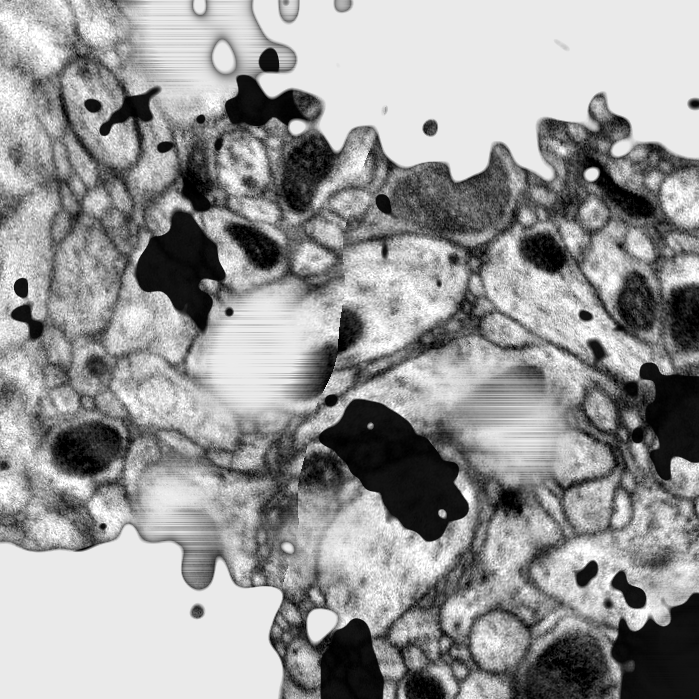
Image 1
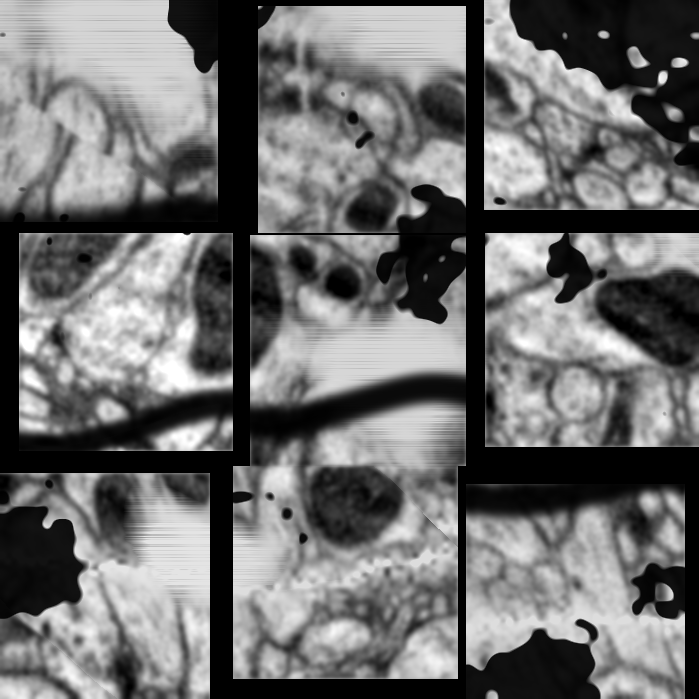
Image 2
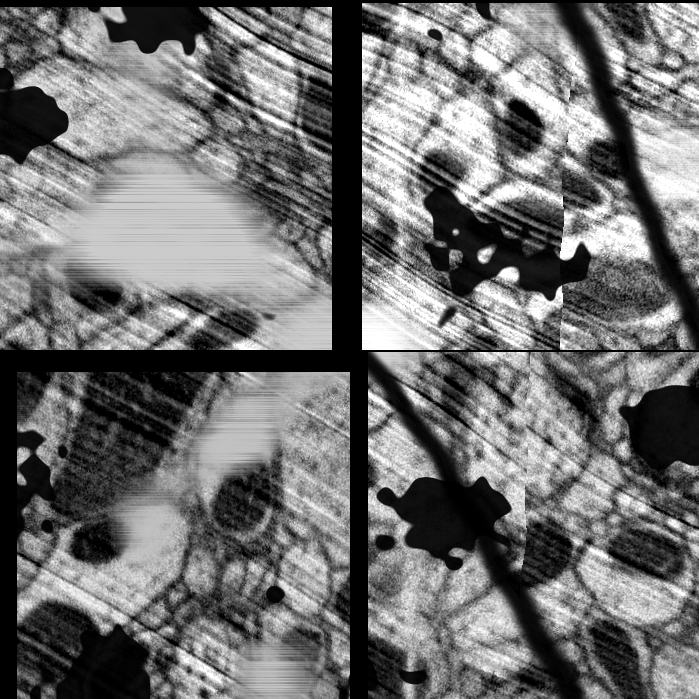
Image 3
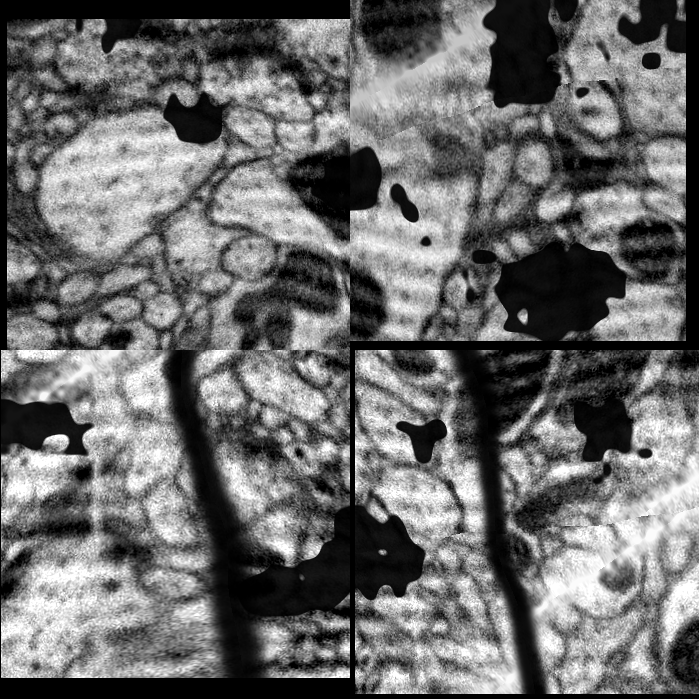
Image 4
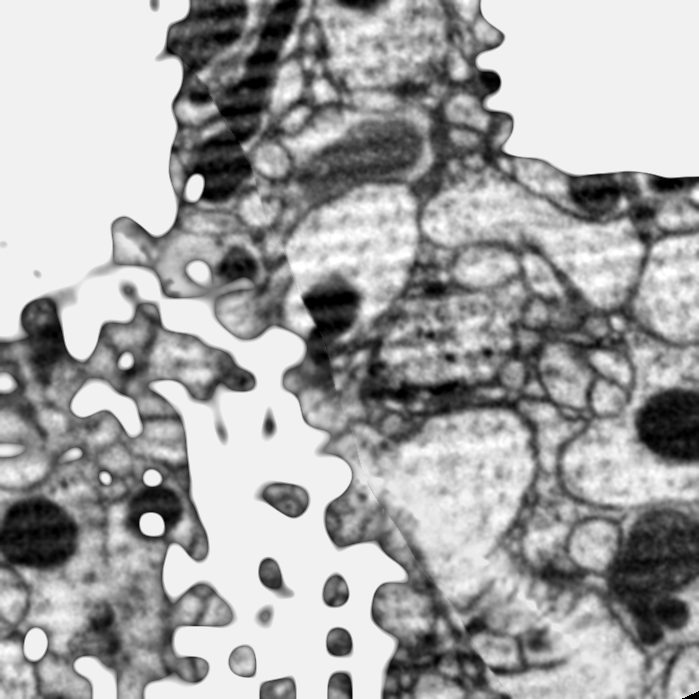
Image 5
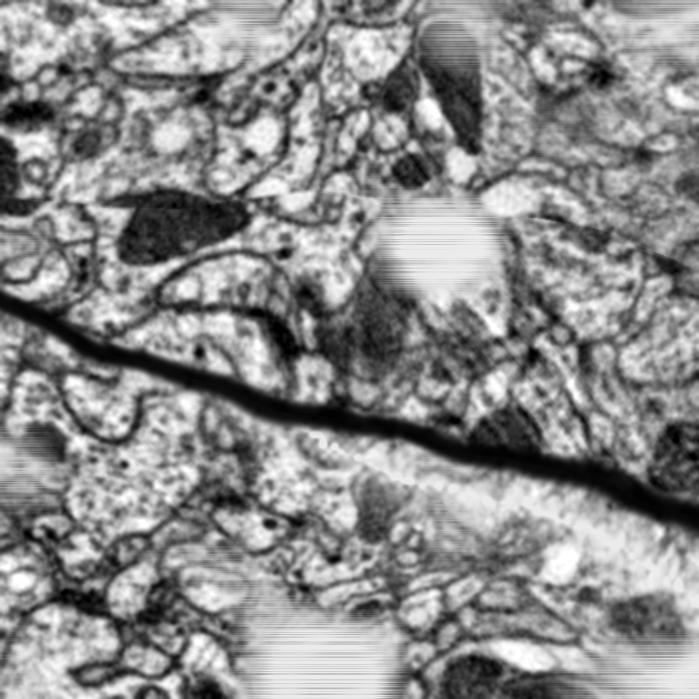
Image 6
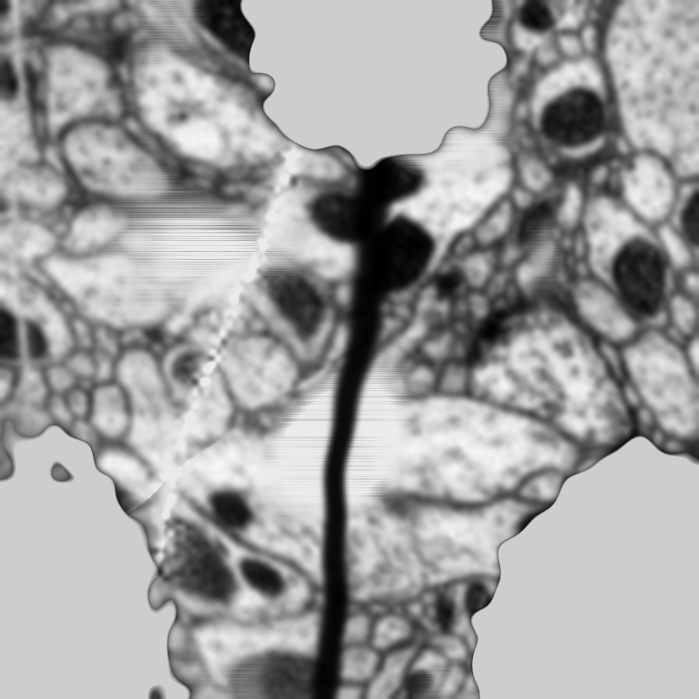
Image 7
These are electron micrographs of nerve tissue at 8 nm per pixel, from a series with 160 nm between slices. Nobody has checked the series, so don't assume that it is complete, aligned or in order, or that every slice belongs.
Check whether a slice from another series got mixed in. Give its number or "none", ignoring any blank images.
6

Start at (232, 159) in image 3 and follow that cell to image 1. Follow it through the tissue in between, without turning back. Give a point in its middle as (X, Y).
(590, 506)

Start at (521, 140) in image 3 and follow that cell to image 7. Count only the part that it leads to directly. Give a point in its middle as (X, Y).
(157, 431)

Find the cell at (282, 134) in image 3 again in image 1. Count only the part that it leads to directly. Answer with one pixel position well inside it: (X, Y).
(536, 279)

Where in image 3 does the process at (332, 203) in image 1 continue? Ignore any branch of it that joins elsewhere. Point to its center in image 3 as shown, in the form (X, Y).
(38, 542)

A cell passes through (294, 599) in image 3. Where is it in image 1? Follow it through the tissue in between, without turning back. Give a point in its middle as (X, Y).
(686, 196)

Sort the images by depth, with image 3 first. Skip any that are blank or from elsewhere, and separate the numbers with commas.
3, 7, 2, 4, 5, 1

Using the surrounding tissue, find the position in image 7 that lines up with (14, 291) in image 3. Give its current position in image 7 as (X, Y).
(414, 626)

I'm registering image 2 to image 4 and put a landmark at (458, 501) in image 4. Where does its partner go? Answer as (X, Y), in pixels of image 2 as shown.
(107, 122)

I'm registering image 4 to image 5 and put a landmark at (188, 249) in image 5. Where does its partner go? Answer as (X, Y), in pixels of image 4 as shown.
(552, 562)

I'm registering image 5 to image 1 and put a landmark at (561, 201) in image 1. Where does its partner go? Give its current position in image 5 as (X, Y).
(490, 125)

